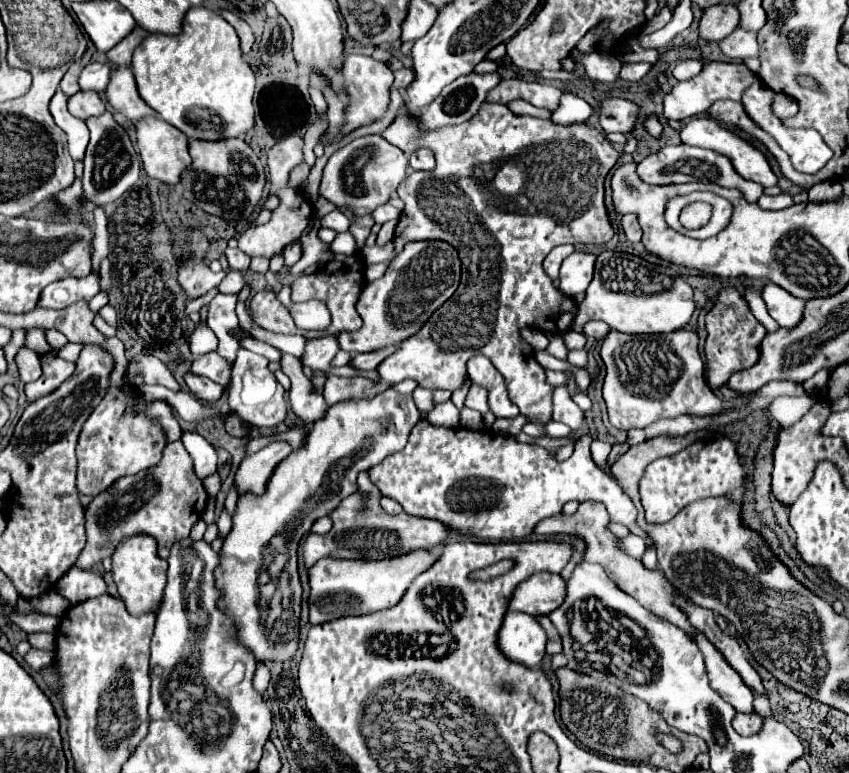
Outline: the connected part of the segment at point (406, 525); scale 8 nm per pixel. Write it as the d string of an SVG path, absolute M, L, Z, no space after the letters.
M361 472L357 477L359 489L345 497L337 509L329 515L333 521L333 527L329 533L309 533L303 541L303 561L305 567L311 567L321 557L333 557L333 559L387 559L387 557L399 557L409 551L425 549L431 551L437 545L441 545L445 539L453 535L453 531L443 525L437 519L421 519L407 513L399 515L387 515L379 505L379 489L371 483L368 472Z

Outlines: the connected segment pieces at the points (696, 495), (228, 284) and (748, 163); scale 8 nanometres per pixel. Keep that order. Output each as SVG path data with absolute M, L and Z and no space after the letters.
M701 439L685 447L683 451L653 461L641 481L645 519L649 523L665 523L667 517L675 517L684 507L705 497L731 497L741 499L745 493L745 469L737 447L731 439Z
M227 271L225 279L219 283L219 291L221 293L239 293L241 287L245 285L245 279L241 279L239 271Z
M709 115L705 117L697 117L697 119L691 119L683 129L681 129L681 141L687 143L687 145L695 145L695 147L705 147L705 149L713 149L713 151L719 151L723 155L727 155L733 163L733 167L737 169L737 173L745 179L751 179L763 187L773 187L777 185L777 175L773 173L767 157L757 149L753 147L749 141L745 141L743 137L739 137L735 131L731 131L727 125L723 125L721 121L717 119L711 119Z

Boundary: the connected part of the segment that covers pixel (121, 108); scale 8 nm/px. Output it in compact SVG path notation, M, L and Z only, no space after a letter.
M131 67L113 69L111 81L109 81L107 89L105 89L105 97L107 97L107 101L109 101L109 105L113 109L123 113L133 123L139 121L141 117L155 115L149 109L149 105L145 105L145 101L141 101L141 97L139 97Z

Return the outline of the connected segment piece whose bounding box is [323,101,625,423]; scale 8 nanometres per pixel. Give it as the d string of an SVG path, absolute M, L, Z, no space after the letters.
M487 101L469 121L431 131L419 127L419 117L409 117L409 113L401 111L383 131L383 137L401 151L417 151L419 147L427 147L437 159L437 169L429 173L413 171L397 189L405 209L395 229L395 253L401 253L405 243L411 241L445 241L459 253L461 285L457 293L445 301L437 313L433 313L415 337L405 339L397 351L377 367L377 381L361 375L329 375L323 389L325 401L335 405L339 401L371 399L403 379L415 379L427 389L455 391L463 383L467 359L473 355L485 355L503 375L509 399L517 405L520 414L533 417L533 421L551 421L549 413L553 387L545 383L545 369L533 359L533 349L521 339L519 329L531 325L549 333L563 333L569 329L577 307L573 299L565 297L553 287L553 283L549 283L549 277L541 271L541 263L557 245L605 245L613 239L615 231L605 207L605 177L625 155L625 151L617 151L609 139L589 123L561 127L551 119L515 115L507 105Z

